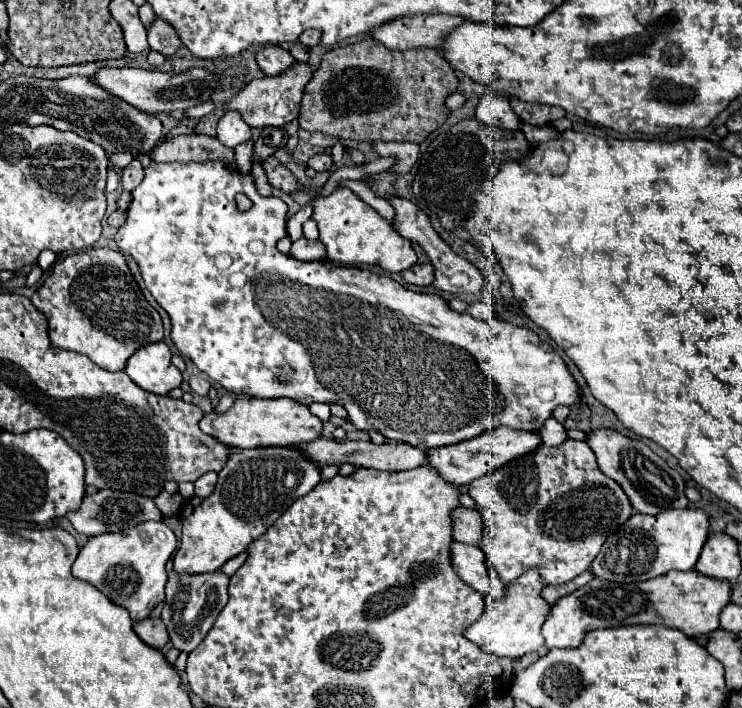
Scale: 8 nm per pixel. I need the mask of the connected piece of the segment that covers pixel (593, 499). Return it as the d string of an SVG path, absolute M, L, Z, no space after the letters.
M567 439L559 447L539 447L531 455L489 471L485 477L475 479L469 485L467 493L479 505L479 513L485 521L483 551L487 563L505 585L513 583L513 579L529 569L537 569L547 585L561 585L575 579L591 567L605 539L633 515L627 495L613 479L599 471L595 453L585 441Z

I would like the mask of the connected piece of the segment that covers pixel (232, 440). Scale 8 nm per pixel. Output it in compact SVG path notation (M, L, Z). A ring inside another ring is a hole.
M237 399L227 413L215 415L211 411L209 415L205 415L199 427L221 443L241 449L255 449L267 445L301 445L319 439L323 433L323 421L315 417L307 405L295 403L293 399Z

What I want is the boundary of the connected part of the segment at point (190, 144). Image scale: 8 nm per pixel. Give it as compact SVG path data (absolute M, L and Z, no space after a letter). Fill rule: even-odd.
M177 135L171 139L163 139L155 145L155 151L149 153L151 161L155 163L171 163L171 161L211 161L219 159L229 167L233 163L233 149L223 147L215 137L209 135Z

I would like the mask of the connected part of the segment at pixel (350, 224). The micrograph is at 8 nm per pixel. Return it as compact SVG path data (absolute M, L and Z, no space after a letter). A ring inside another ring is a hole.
M338 187L325 199L313 201L313 219L319 227L319 241L327 249L327 259L339 265L379 265L389 273L401 273L415 265L415 251L411 243L399 237L391 223L375 209L363 203L353 191Z

